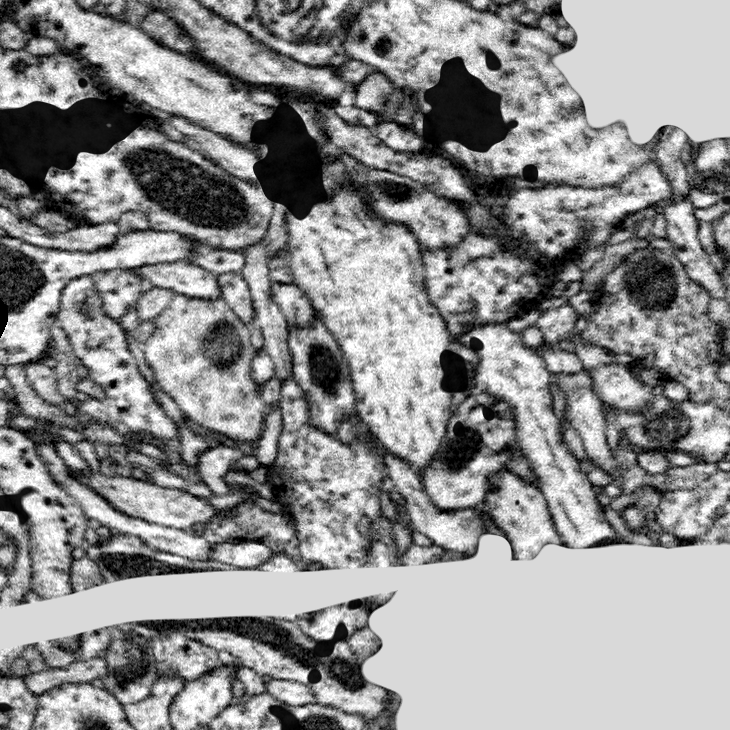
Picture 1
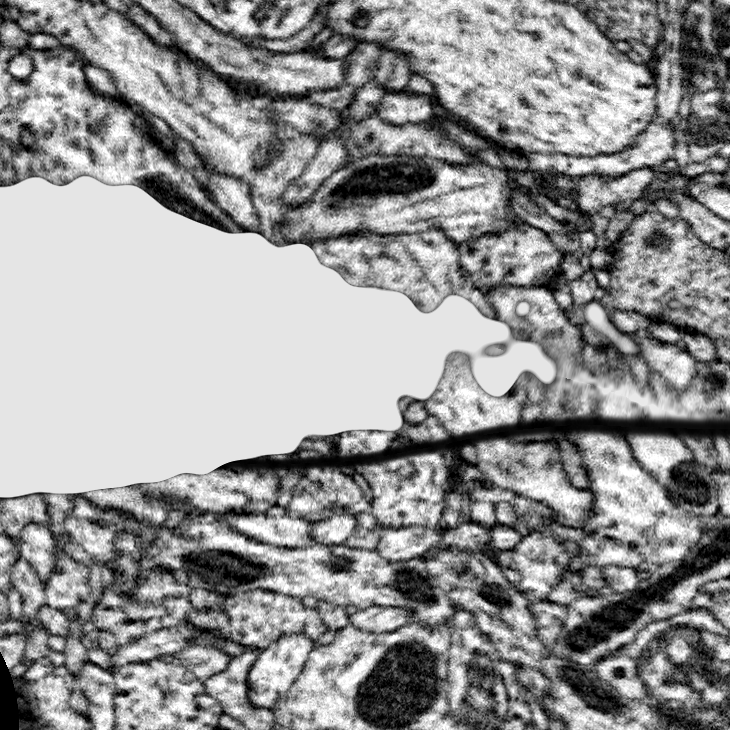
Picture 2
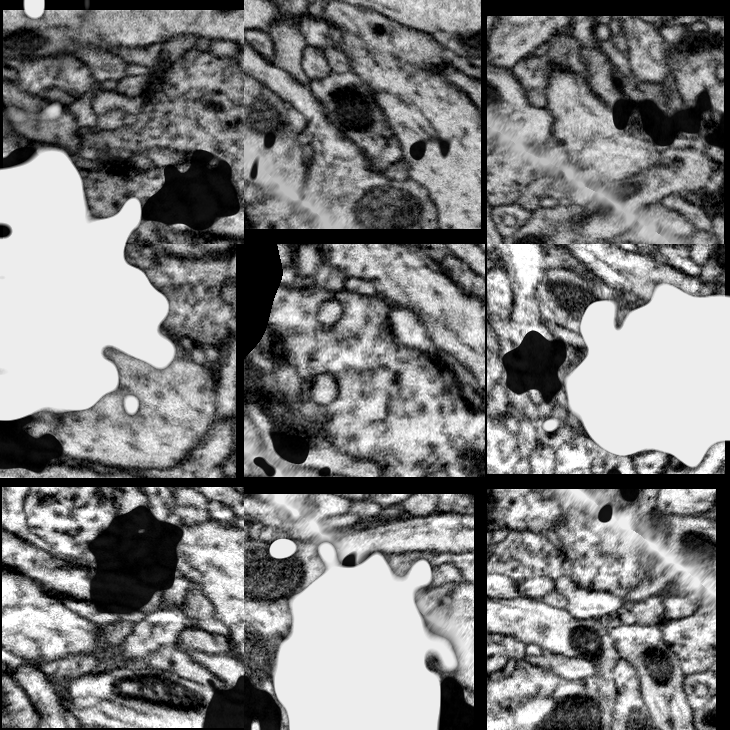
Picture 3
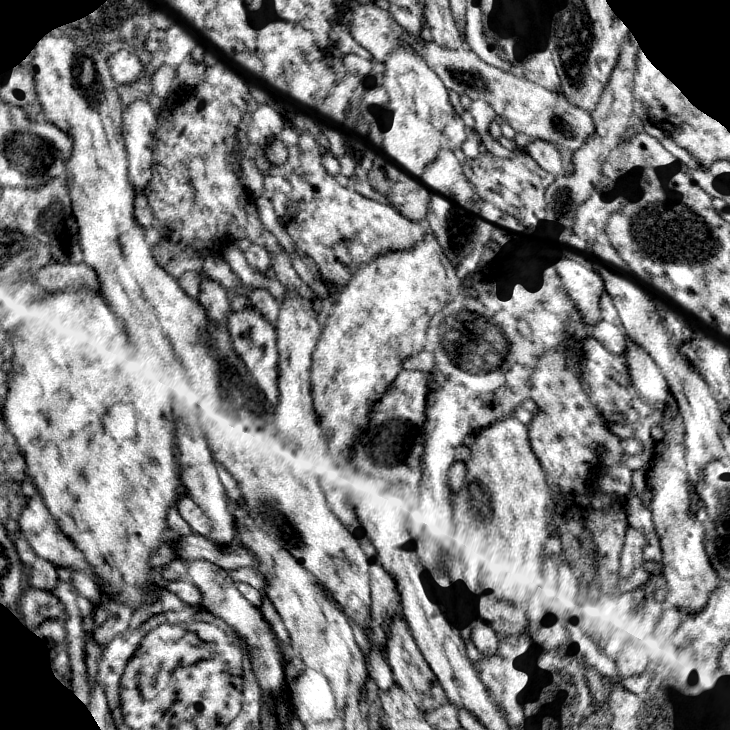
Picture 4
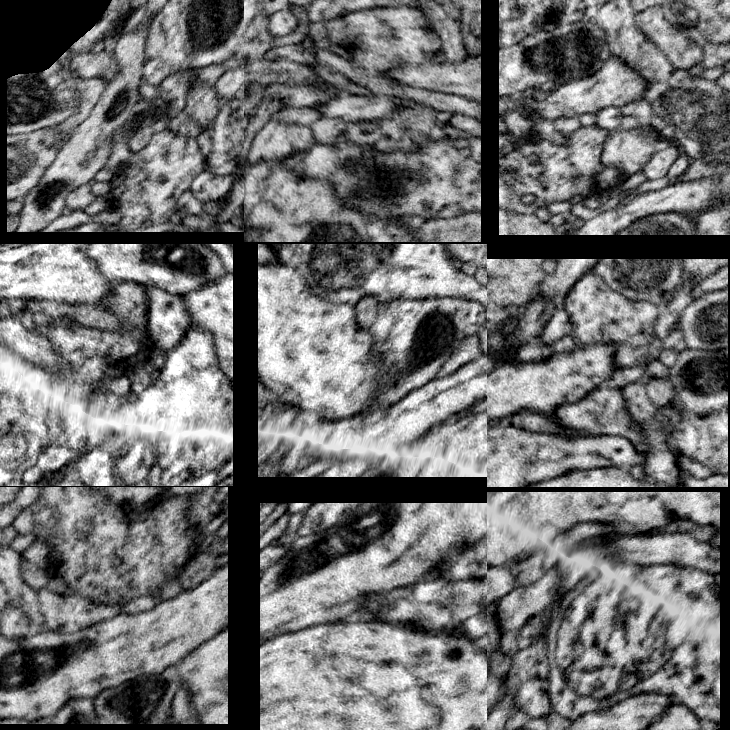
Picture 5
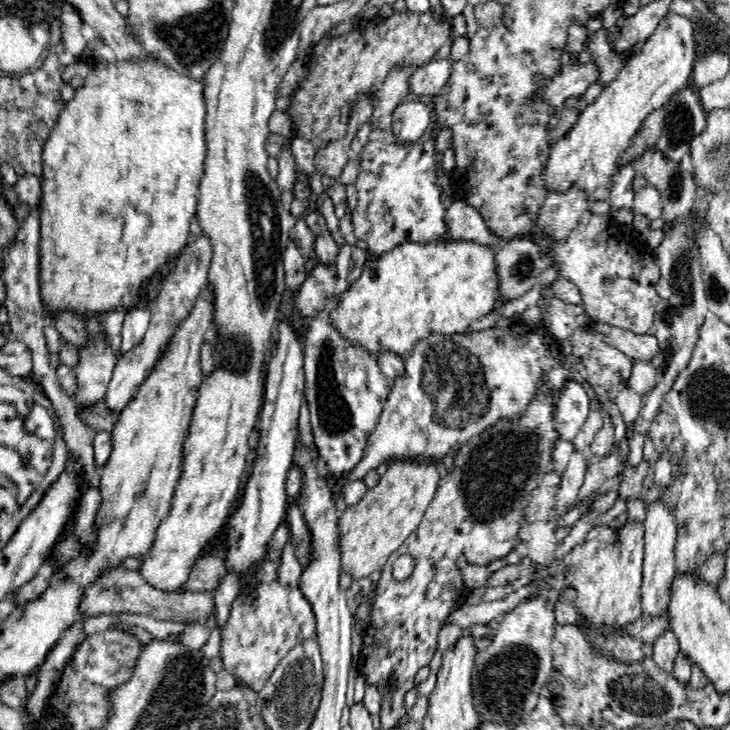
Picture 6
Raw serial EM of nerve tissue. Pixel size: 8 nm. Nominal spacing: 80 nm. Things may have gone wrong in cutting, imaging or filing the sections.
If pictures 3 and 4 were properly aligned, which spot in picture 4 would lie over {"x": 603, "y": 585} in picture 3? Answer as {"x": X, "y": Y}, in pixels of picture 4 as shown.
{"x": 556, "y": 284}

